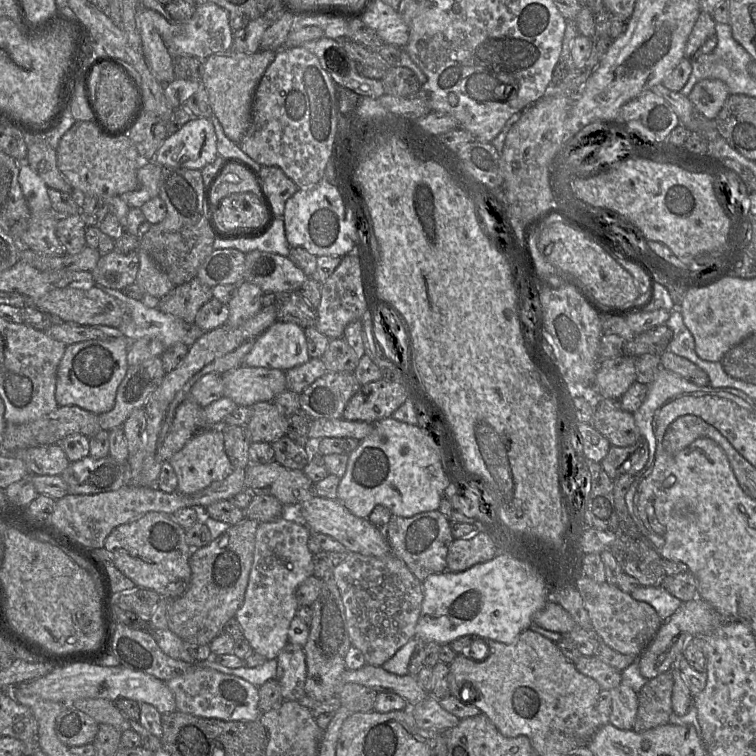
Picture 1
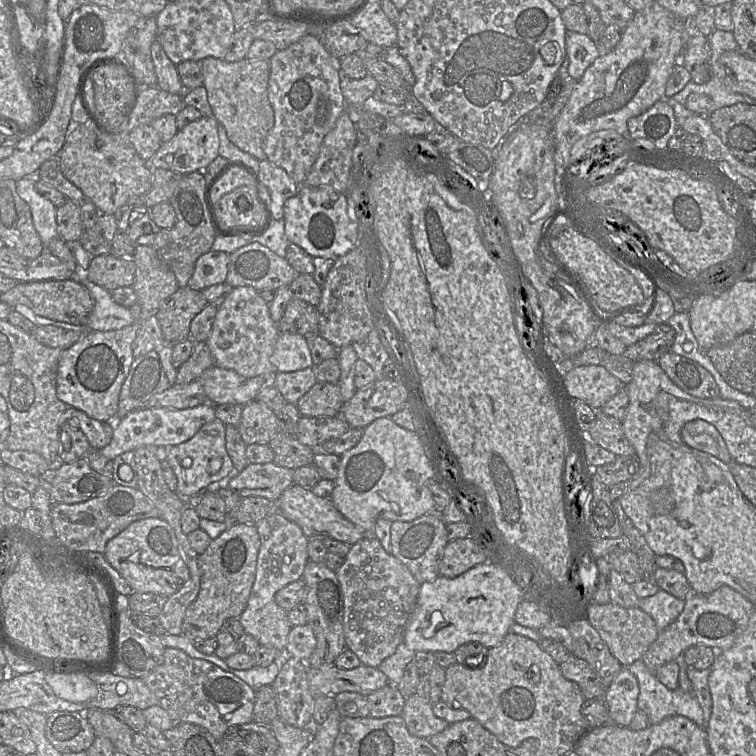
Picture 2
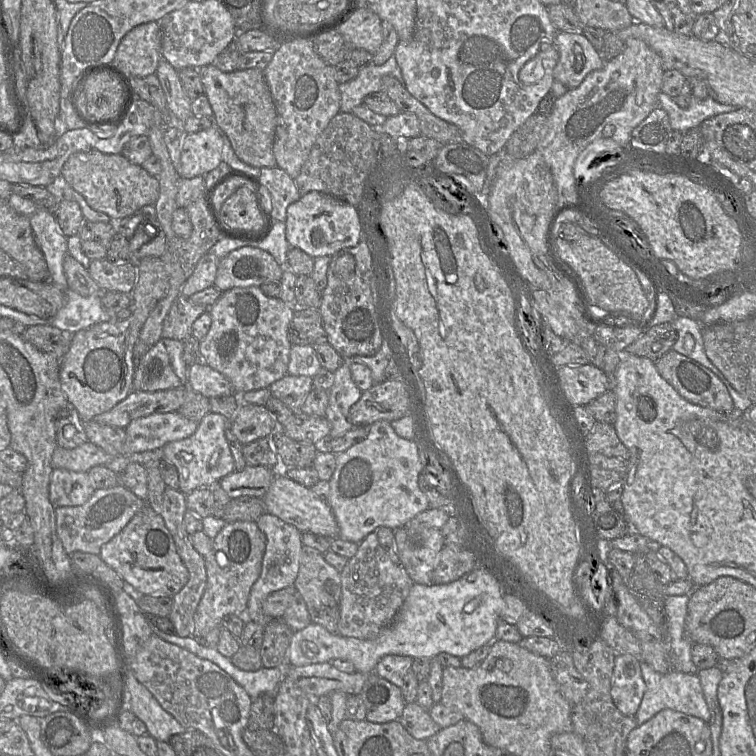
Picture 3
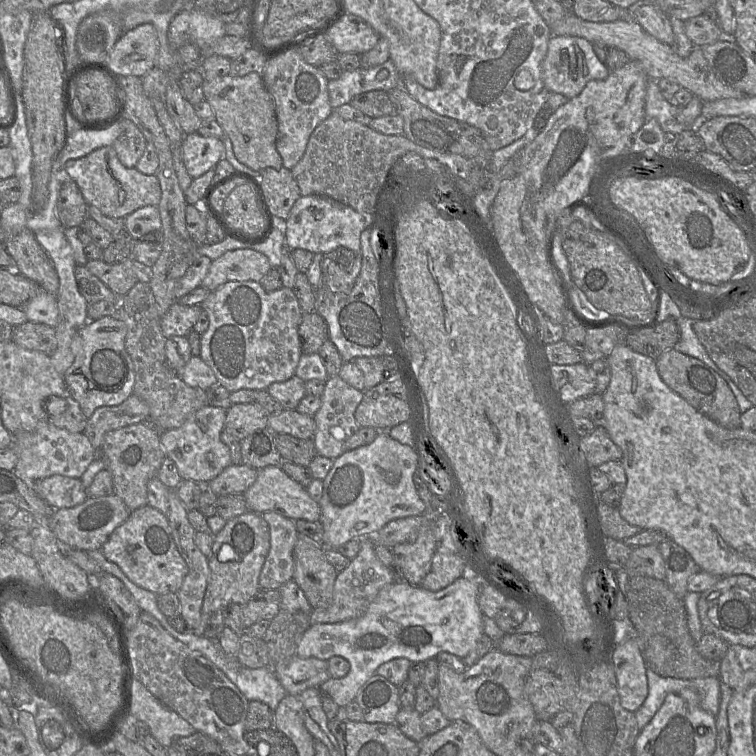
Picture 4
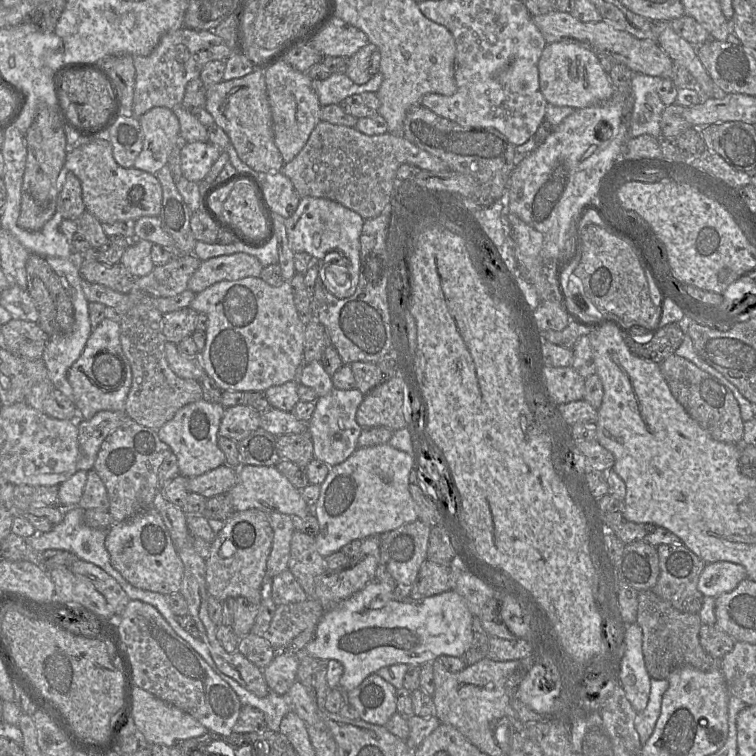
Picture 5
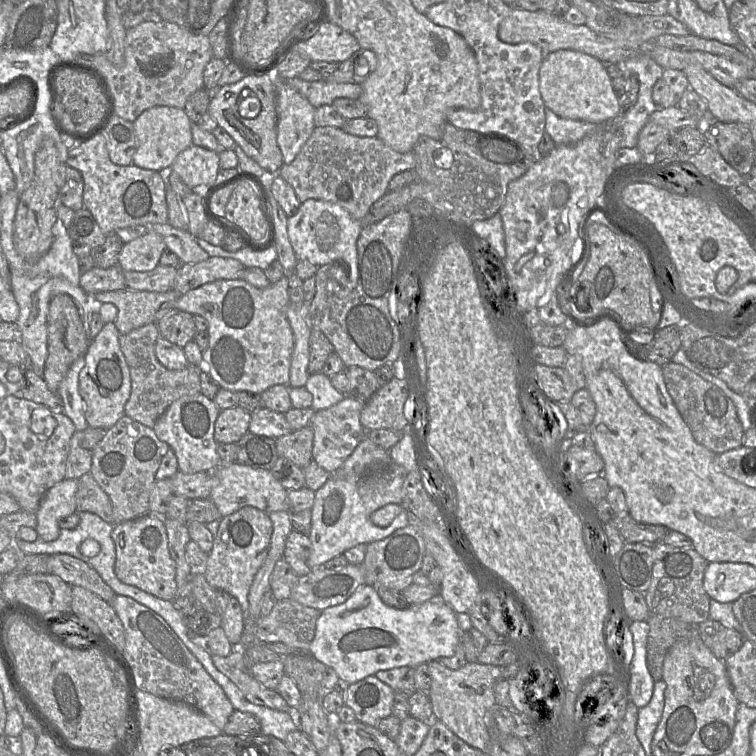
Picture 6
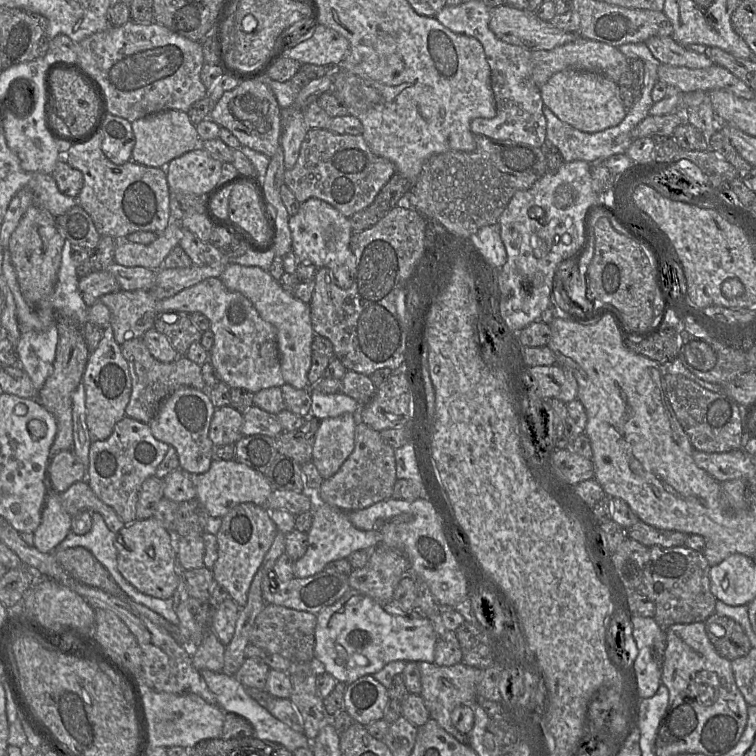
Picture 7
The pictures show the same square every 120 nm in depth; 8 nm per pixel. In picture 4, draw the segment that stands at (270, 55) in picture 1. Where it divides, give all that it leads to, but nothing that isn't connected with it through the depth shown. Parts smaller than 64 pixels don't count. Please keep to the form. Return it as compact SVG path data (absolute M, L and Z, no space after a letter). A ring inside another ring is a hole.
M260 74L204 75L203 93L205 101L214 111L214 119L230 139L234 155L240 163L254 171L282 167L282 158L276 149L278 123L275 108Z

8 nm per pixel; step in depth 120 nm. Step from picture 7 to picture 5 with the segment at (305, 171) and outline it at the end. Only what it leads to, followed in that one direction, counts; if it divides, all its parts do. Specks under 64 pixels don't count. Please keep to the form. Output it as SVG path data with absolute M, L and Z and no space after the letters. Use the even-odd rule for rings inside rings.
M321 120L301 151L293 160L284 163L280 171L291 180L300 198L327 198L357 212L363 219L371 219L385 210L395 193L410 184L396 178L397 169L404 163L421 170L450 170L441 159L411 143L403 135L389 132L366 135L355 127Z

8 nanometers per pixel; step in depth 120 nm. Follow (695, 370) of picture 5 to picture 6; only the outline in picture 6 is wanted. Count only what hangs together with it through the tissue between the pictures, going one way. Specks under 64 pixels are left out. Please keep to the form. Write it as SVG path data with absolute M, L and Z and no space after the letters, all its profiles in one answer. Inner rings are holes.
M669 362L662 367L666 388L695 441L715 454L741 447L744 429L737 409L724 391L681 364Z

